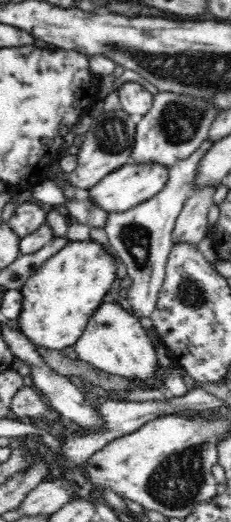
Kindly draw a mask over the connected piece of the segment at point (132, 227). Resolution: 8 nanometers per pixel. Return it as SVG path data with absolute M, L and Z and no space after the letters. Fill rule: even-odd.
M206 141L196 154L188 157L176 167L169 170L169 178L163 188L154 197L143 201L140 205L124 211L124 213L110 213L106 223L106 233L110 244L123 259L127 267L127 275L132 280L132 285L122 294L128 299L131 314L138 321L142 317L151 317L156 309L156 303L165 279L165 265L173 247L171 242L175 221L183 208L185 201L191 195L192 182L196 166L200 157L210 149L212 142Z

